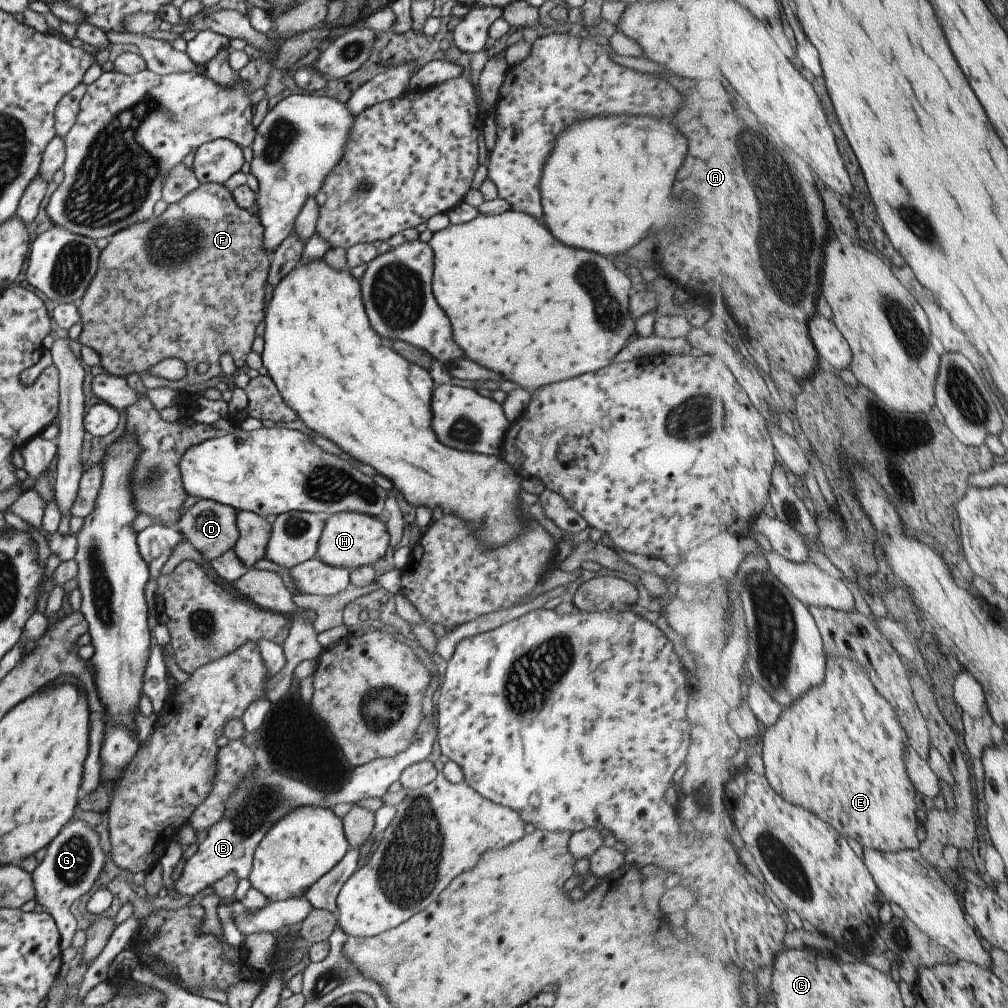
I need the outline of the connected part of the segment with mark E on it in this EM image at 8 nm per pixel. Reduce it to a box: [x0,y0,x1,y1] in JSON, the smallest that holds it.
[757,656,921,852]

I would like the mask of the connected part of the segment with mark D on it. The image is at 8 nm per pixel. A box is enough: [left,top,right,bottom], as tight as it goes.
[175,499,238,561]

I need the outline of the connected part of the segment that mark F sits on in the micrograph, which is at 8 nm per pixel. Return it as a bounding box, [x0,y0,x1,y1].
[77,182,270,390]

